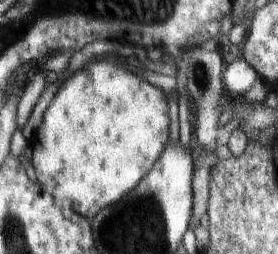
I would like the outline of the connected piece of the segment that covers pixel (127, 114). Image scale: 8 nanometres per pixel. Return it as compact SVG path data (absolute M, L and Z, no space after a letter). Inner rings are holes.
M98 61L96 63L86 63L82 69L75 71L67 79L67 83L63 83L63 87L55 93L55 97L51 99L51 103L49 103L49 107L45 111L41 126L34 132L33 138L30 141L30 147L32 148L31 161L35 174L37 174L37 182L50 190L55 202L68 209L73 209L74 213L91 221L93 217L97 216L97 213L101 212L101 209L105 209L109 205L114 205L117 201L120 201L121 197L125 197L129 191L132 191L143 180L143 177L149 173L157 159L164 153L168 142L169 105L166 94L160 88L154 87L146 80L139 79L137 75L133 75L131 71L127 71L126 67L123 68L123 63L119 63L119 61Z

